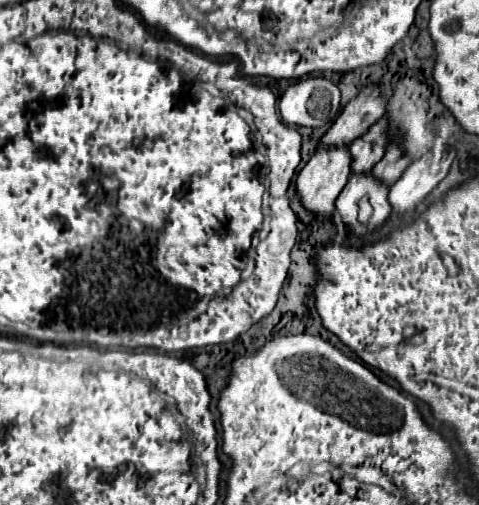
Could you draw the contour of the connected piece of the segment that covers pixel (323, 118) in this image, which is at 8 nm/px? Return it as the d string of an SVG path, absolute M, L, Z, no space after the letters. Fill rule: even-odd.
M323 77L303 79L283 93L279 111L291 127L323 127L339 115L339 89Z

